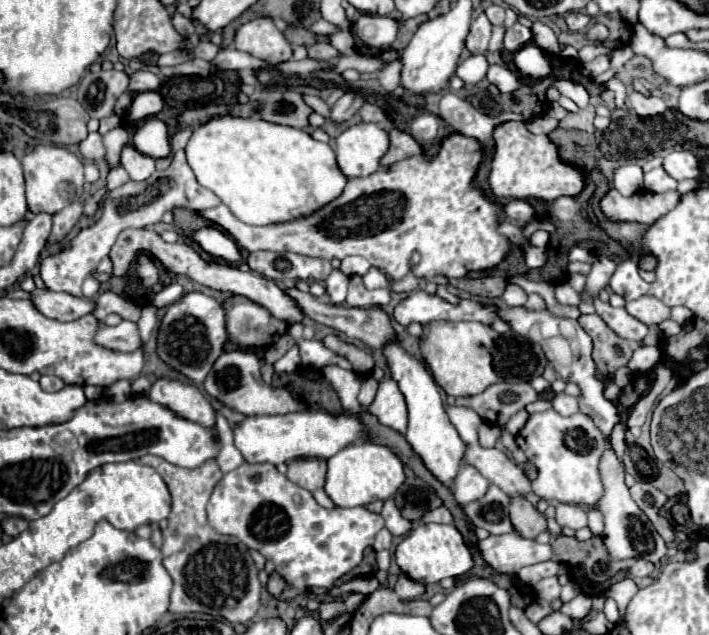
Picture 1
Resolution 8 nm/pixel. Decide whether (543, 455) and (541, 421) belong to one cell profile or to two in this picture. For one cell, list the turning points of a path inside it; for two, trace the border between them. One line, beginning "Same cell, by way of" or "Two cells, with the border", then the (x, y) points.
Same cell, by way of (544, 437)

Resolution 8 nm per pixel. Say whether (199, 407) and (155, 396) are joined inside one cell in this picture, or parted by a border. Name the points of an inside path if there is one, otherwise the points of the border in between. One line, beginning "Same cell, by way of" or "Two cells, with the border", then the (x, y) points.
Same cell, by way of (165, 399)

